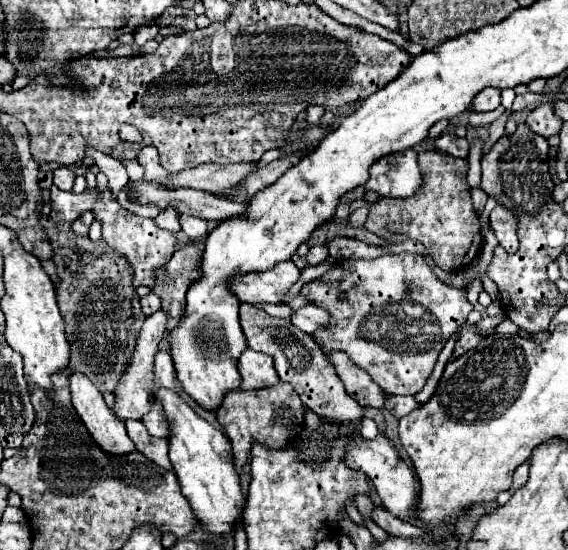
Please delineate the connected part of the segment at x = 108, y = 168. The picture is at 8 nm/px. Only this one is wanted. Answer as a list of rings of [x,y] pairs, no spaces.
[[[86,149],[86,155],[92,157],[96,161],[96,165],[100,165],[102,173],[108,177],[108,185],[110,185],[112,197],[118,197],[122,187],[128,183],[128,173],[126,173],[124,165],[118,159],[108,157],[108,155],[104,155],[100,151],[94,151],[94,149]]]

